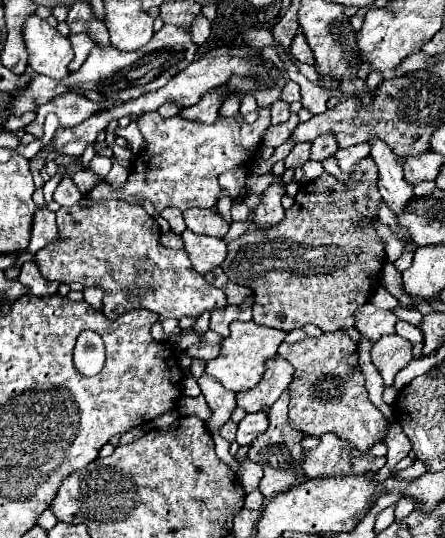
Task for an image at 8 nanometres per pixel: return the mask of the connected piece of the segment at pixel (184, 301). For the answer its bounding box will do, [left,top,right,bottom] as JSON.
[35,194,227,320]

